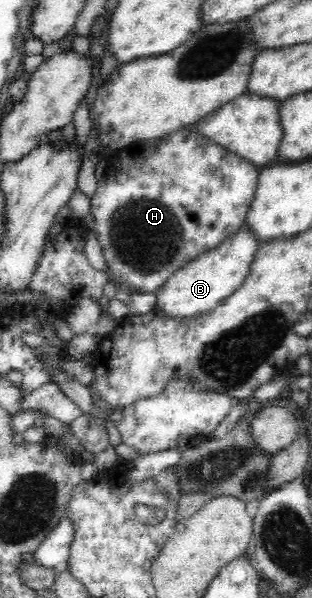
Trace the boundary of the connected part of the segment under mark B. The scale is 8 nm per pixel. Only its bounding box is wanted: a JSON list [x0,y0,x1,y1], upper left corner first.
[158,226,262,317]

